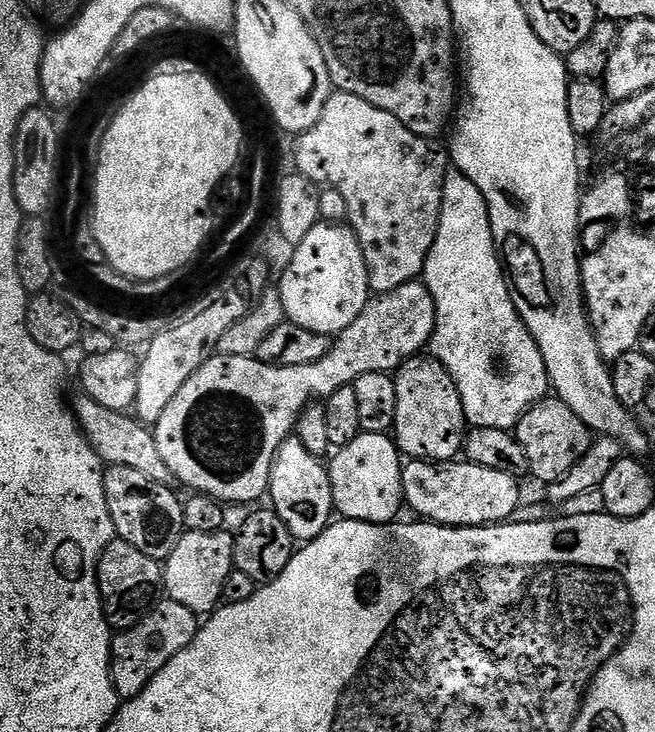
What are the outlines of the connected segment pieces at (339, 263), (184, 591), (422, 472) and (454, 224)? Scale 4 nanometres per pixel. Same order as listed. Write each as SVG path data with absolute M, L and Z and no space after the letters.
M321 222L296 245L294 260L278 280L280 301L285 317L302 330L314 330L335 338L362 314L368 305L368 267L360 239L344 222Z
M228 530L218 532L185 531L178 546L174 546L174 550L162 564L164 570L162 588L167 599L178 602L197 614L215 612L221 601L225 599L225 597L223 598L224 583L227 582L228 575L233 575L234 572L233 543L233 533L231 531L228 533Z
M408 460L403 465L402 471L398 476L398 484L402 489L402 496L404 492L404 500L417 512L417 517L423 518L425 521L433 524L443 524L449 528L483 528L489 524L502 524L508 522L511 515L514 514L514 510L522 504L522 498L520 498L520 484L521 481L517 477L510 474L502 474L500 470L490 470L486 466L478 466L471 462L429 462L427 460Z
M449 171L442 186L442 210L440 230L430 246L430 254L424 263L423 283L432 291L436 307L436 329L432 331L430 352L449 372L458 386L462 398L464 417L472 428L489 428L507 432L528 413L533 404L549 395L548 371L540 348L528 332L516 306L513 289L496 247L488 203L461 172Z

